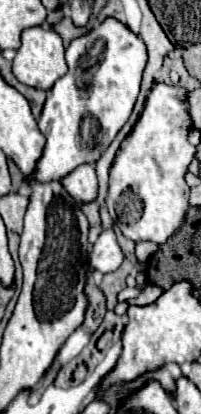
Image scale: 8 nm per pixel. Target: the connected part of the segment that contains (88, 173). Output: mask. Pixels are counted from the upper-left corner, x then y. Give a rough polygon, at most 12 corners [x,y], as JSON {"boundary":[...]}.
{"boundary":[[82,164],[62,180],[78,202],[98,198],[94,164]]}

